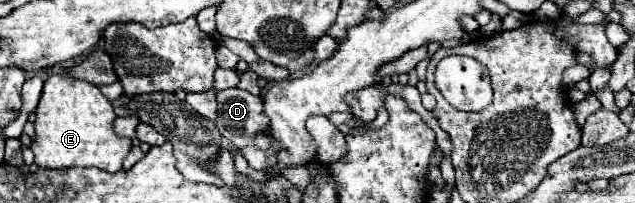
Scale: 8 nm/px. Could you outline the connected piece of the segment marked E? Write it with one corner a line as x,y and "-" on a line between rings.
59,69
47,77
35,115
35,139
31,151
35,153
35,163
39,167
97,167
117,173
131,149
129,137
121,137
113,129
117,115
111,101
97,85
71,77
69,69

